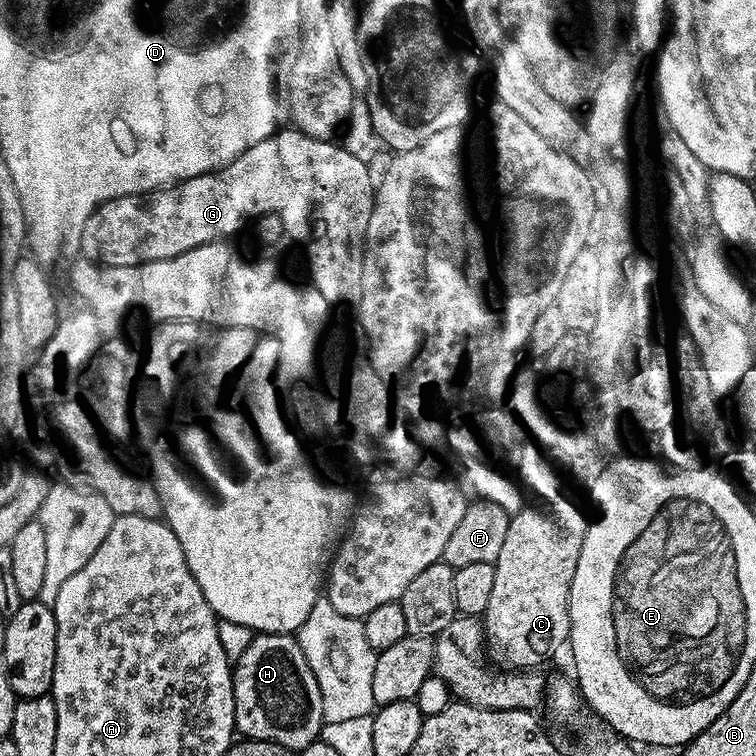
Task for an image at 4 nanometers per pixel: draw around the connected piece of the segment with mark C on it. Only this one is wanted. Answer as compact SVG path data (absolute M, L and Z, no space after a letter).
M556 498L549 508L539 512L536 508L521 507L508 521L506 538L502 541L502 551L494 565L494 586L490 586L490 600L482 617L484 639L487 651L504 664L508 670L536 670L551 652L569 643L572 623L568 613L568 595L574 570L578 566L578 554L582 554L582 542L590 523L589 513L584 513L572 500Z

